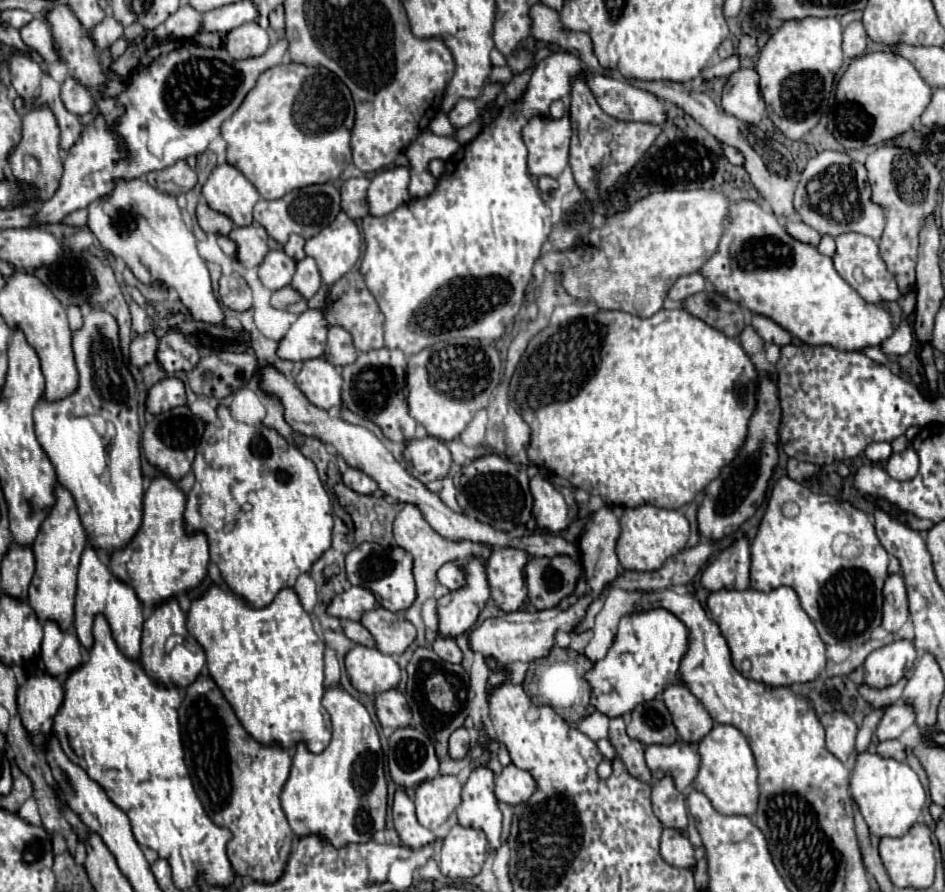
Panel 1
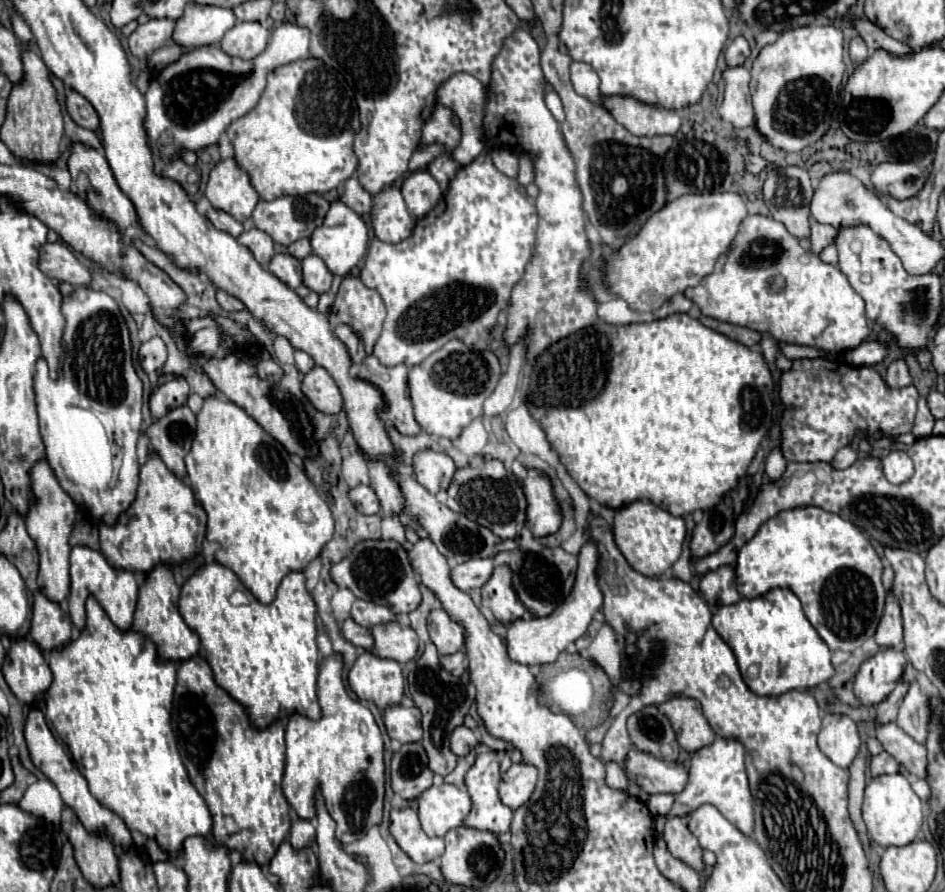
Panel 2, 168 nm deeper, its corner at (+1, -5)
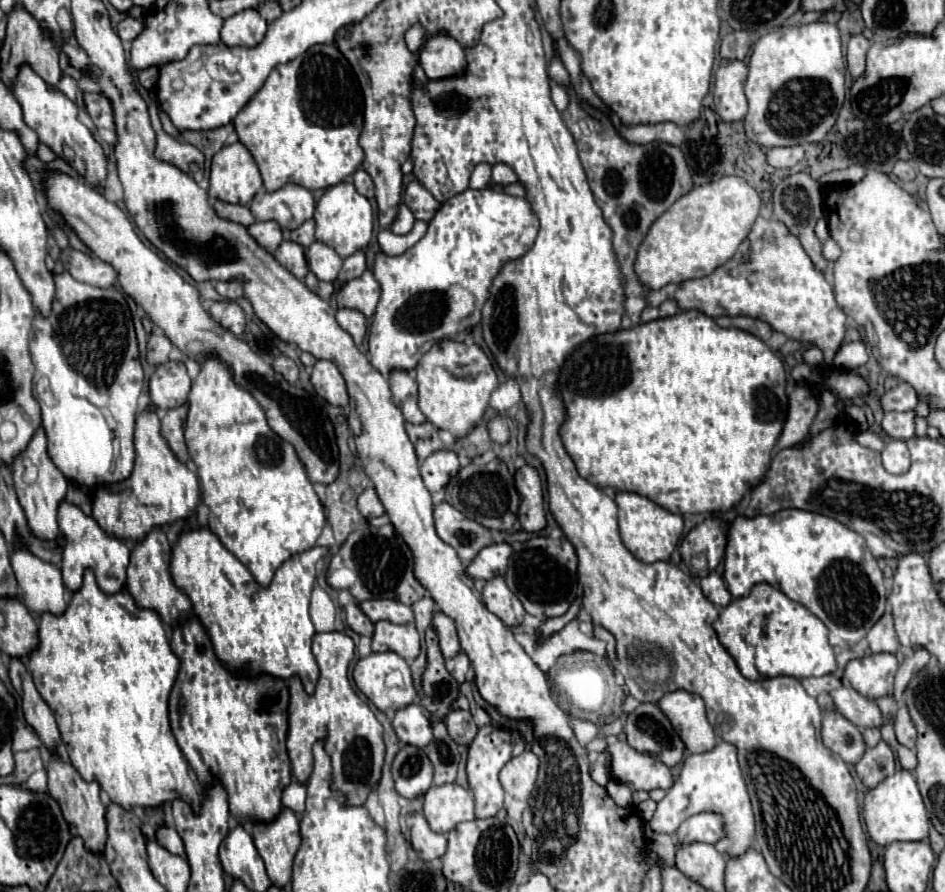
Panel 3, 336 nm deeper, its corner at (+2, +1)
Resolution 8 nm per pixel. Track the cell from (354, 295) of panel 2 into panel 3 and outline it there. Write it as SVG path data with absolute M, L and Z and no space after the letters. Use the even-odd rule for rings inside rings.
M367 269L361 277L345 283L337 293L337 307L349 307L361 311L365 317L375 313L377 301L381 295L381 287L373 273Z

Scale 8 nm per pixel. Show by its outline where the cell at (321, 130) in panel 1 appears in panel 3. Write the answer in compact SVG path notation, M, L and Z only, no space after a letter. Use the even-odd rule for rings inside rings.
M313 45L289 63L277 65L263 87L237 113L235 131L239 141L253 153L267 191L277 191L287 183L297 183L309 191L327 189L349 175L363 163L359 135L363 129L363 93L357 75L337 45Z

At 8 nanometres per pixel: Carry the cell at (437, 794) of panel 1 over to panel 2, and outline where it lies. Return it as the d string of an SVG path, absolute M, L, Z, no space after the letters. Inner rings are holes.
M432 785L418 797L418 817L430 837L444 837L450 829L460 827L470 813L470 795L456 785Z

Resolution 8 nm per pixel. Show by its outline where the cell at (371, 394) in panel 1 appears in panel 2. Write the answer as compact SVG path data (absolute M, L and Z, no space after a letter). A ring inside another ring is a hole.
M368 355L362 361L362 367L356 373L356 377L380 389L384 405L378 409L378 415L382 421L392 423L394 429L398 429L402 435L420 433L420 425L416 423L414 413L412 413L406 365L386 367L378 361L378 357Z

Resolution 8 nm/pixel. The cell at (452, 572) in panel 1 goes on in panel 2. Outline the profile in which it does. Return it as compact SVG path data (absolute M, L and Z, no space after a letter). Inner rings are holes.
M470 559L466 563L456 565L450 571L450 579L460 591L470 591L482 587L490 579L492 571L494 571L492 559Z

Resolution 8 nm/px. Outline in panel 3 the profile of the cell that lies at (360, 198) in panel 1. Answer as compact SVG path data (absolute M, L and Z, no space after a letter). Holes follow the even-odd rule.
M363 167L353 175L353 183L357 185L357 191L359 191L359 193L365 193L365 197L373 199L373 195L375 195L375 187L373 187L373 181L371 181L369 173L367 173Z

